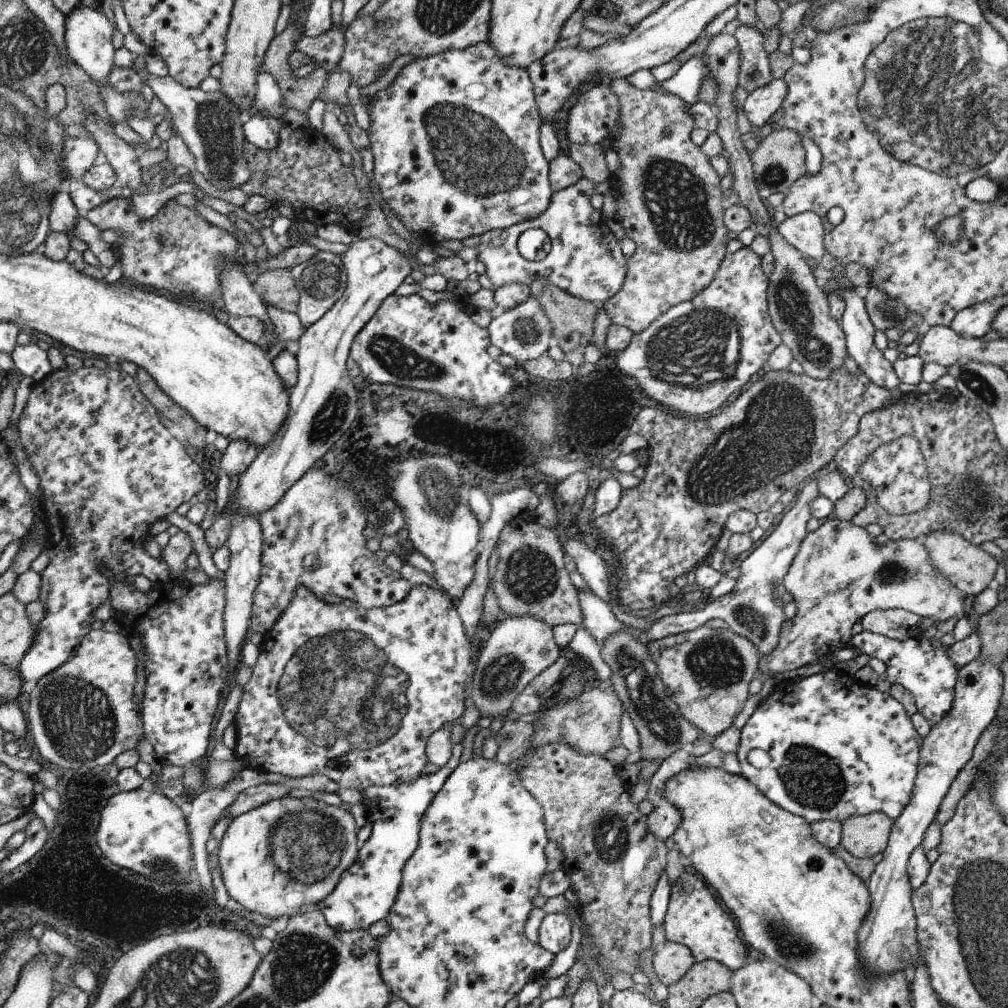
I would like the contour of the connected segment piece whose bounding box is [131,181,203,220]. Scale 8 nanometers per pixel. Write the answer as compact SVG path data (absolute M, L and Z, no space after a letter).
M193 181L183 182L163 188L158 192L143 191L141 194L132 194L131 201L133 202L134 212L142 218L148 220L158 214L159 210L172 198L182 193L191 193L198 197L203 192Z

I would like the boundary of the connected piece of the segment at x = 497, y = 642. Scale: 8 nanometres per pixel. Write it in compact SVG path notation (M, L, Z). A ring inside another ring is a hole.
M524 614L498 622L490 638L481 645L473 679L467 688L479 718L504 719L513 715L512 702L518 694L527 691L538 674L556 662L560 651L553 637L553 627L540 619Z

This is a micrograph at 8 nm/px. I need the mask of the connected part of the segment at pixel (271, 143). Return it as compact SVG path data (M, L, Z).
M254 115L244 121L245 140L264 150L272 150L280 144L282 118Z

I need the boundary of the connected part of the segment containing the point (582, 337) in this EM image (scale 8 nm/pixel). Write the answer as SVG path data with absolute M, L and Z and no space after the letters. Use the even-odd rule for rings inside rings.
M543 279L534 281L529 287L531 288L531 296L539 301L543 312L546 313L547 320L550 321L551 336L555 343L564 352L565 359L574 366L575 372L578 372L579 364L583 363L585 348L593 342L595 314L602 309L602 304L572 297L565 290L559 289Z

